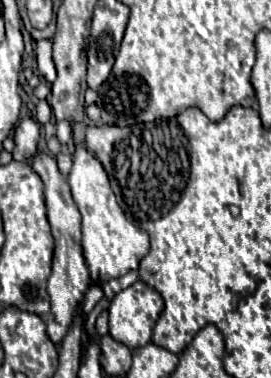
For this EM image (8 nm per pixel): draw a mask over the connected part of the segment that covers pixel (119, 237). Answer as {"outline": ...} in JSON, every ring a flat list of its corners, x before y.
{"outline":[[83,146,77,148,73,154,69,186,73,192,75,204,79,206,79,212,83,216,81,246,83,246,83,256,85,256,93,282,103,284,103,282,109,282,111,278,127,274,129,270,135,270,139,266,139,262,149,254,149,236,141,228,127,222,127,218,111,190,109,176,105,172,103,164,97,160,97,156,87,152]]}

